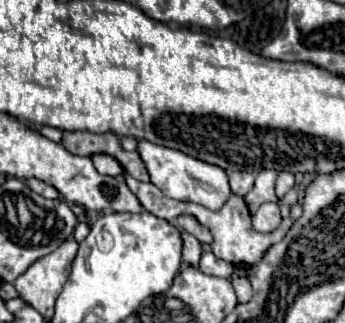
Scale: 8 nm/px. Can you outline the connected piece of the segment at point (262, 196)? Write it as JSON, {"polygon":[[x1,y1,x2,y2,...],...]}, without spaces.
{"polygon":[[260,171,258,177,256,177,256,183,254,183,254,189,244,197,250,213,256,213,256,209,262,205,262,203,268,203,268,201,278,201,276,193,274,193,274,181,276,181,276,171]]}

